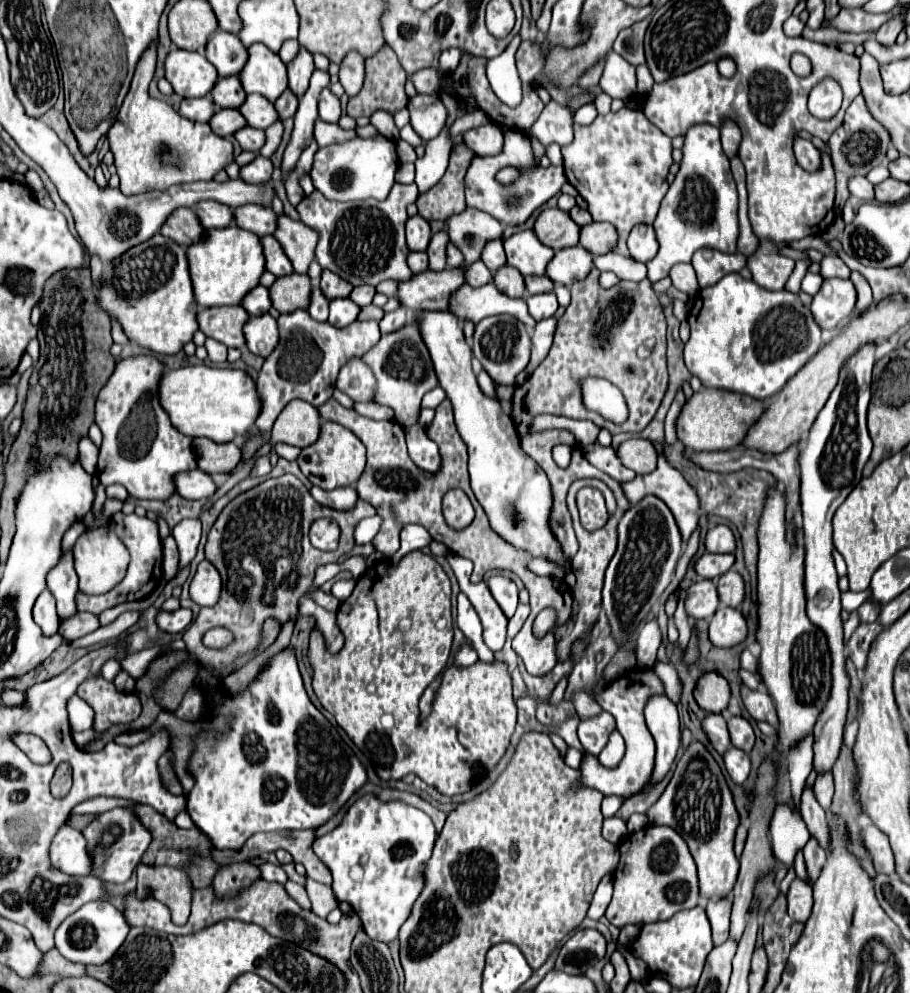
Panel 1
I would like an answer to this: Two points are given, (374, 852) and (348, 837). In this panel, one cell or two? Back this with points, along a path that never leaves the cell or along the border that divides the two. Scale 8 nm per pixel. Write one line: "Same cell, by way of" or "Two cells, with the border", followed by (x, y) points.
Same cell, by way of (353, 835)

